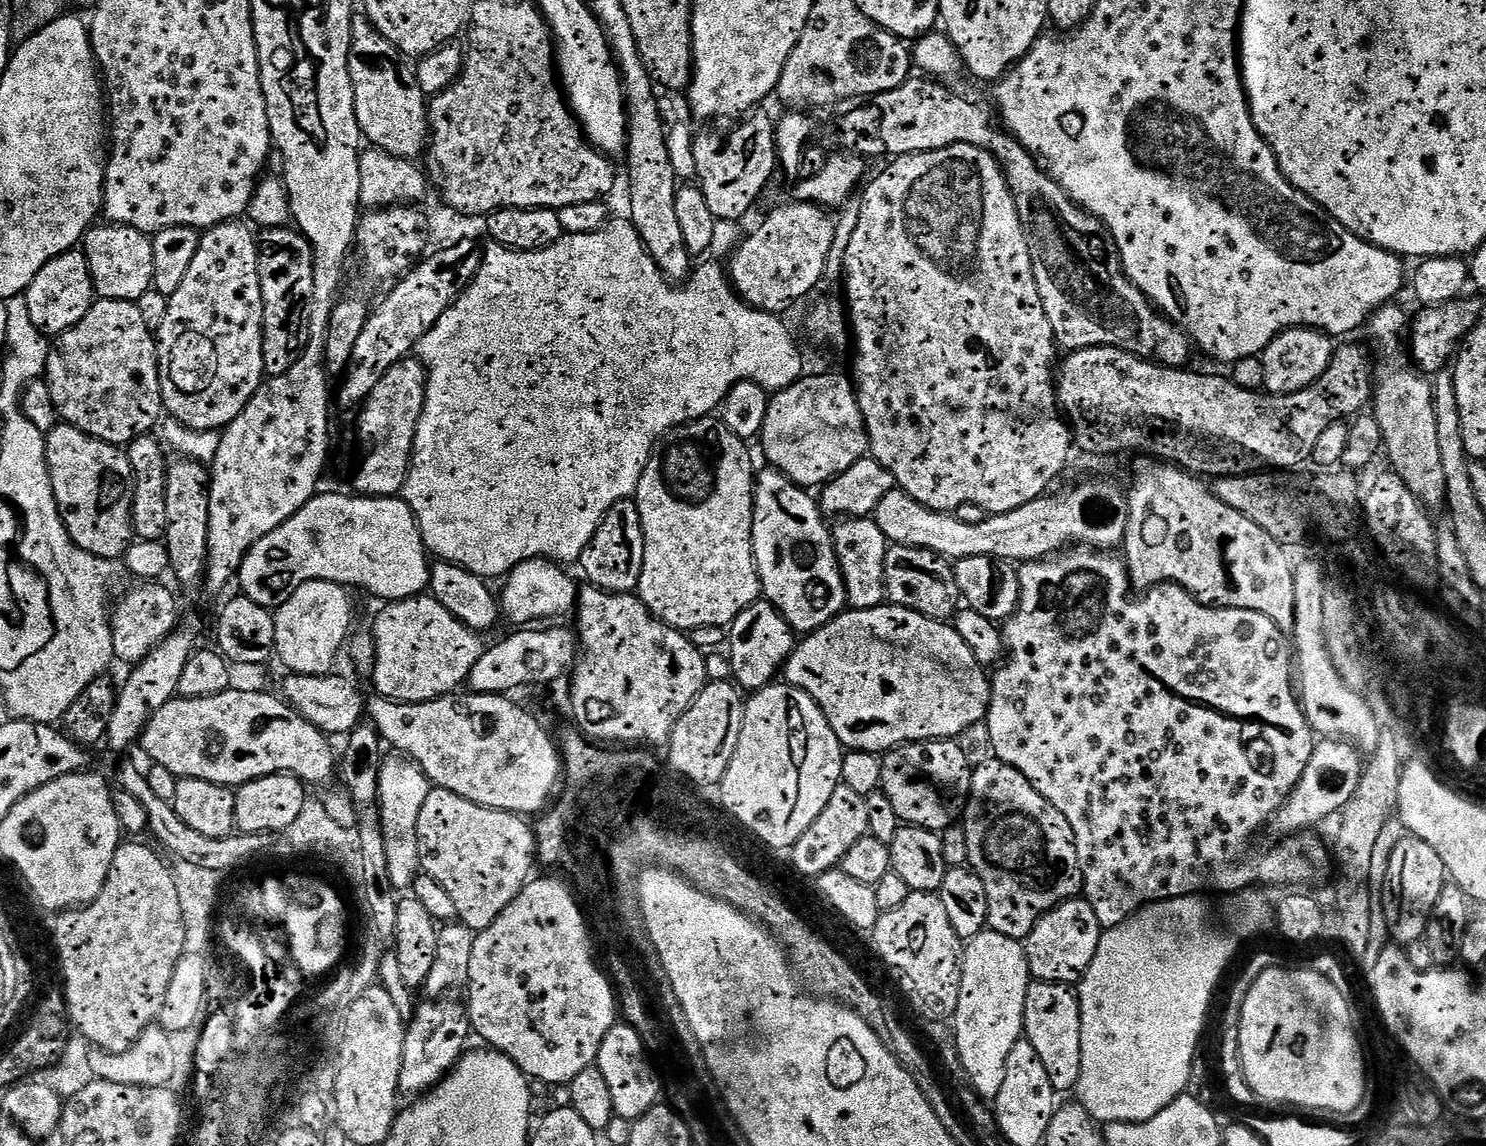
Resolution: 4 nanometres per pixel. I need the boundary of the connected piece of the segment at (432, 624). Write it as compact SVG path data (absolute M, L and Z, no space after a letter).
M431 594L413 596L410 600L397 600L389 603L376 616L376 621L370 624L373 638L376 640L377 664L371 683L376 683L376 692L387 696L389 700L418 704L421 700L437 700L457 691L461 683L467 681L470 670L482 658L486 647L485 641L472 629L467 628L446 606L442 606Z

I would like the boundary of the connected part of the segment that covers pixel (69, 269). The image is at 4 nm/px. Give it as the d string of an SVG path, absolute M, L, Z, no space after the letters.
M83 251L64 252L46 262L46 266L38 270L34 282L28 288L26 299L30 318L34 318L34 326L38 326L38 330L49 338L58 338L82 322L94 303L92 275Z

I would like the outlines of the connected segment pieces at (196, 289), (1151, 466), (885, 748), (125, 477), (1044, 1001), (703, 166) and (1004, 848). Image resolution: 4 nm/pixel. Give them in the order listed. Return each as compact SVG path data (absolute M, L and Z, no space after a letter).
M244 222L218 224L201 235L198 254L182 286L168 297L166 319L158 333L160 389L164 411L188 432L219 433L242 414L265 379L264 307L260 285L260 253L253 229Z
M1140 458L1136 464L1136 481L1132 484L1132 492L1127 493L1128 497L1128 529L1124 535L1122 545L1122 556L1128 565L1128 575L1133 572L1140 572L1140 560L1148 564L1148 584L1151 588L1158 584L1177 584L1182 586L1200 604L1206 604L1214 608L1237 608L1238 610L1258 610L1258 614L1266 614L1271 620L1281 628L1285 634L1292 634L1295 630L1296 622L1296 572L1292 564L1288 561L1285 545L1273 538L1266 530L1251 521L1246 514L1240 513L1232 506L1220 501L1213 489L1199 475L1185 470L1172 462L1161 462L1156 458Z
M887 602L879 604L877 608L845 610L826 626L822 626L816 632L807 633L793 649L792 656L784 665L782 672L787 683L793 688L801 688L806 694L810 694L810 698L814 698L814 702L824 711L824 717L830 722L834 734L840 739L845 749L857 752L887 754L906 744L923 744L930 740L956 740L963 732L970 731L979 720L981 723L987 717L988 708L992 705L992 685L989 673L976 660L970 646L963 641L951 623L931 620L920 612L900 608L896 604Z
M60 422L51 432L47 433L46 443L48 445L48 469L50 470L50 478L52 479L52 489L54 490L54 498L56 505L60 511L62 522L66 526L66 530L70 534L70 538L82 550L86 550L95 556L101 556L103 560L119 561L121 557L128 551L134 540L134 529L132 527L132 499L136 493L136 475L132 472L132 463L128 461L128 453L123 447L107 444L101 440L95 440L92 436L88 436L82 430L71 428L69 424Z
M1038 980L1029 983L1024 1007L1024 1036L1038 1050L1058 1094L1079 1089L1082 1074L1082 1010L1075 987Z
M763 112L743 119L730 134L706 130L695 135L694 160L703 196L717 221L738 220L744 217L762 196L762 190L778 165L775 123Z
M989 758L985 764L976 764L972 770L972 790L968 793L968 803L962 813L962 827L966 830L966 846L968 847L968 864L978 878L982 878L982 886L986 886L986 898L988 899L988 928L998 934L1006 934L1006 938L1014 938L1018 941L1025 941L1028 935L1034 930L1034 926L1052 909L1068 900L1077 899L1081 895L1084 886L1084 875L1076 849L1076 839L1070 830L1070 822L1066 822L1063 814L1055 808L1034 786L1030 786L1028 779L1014 766L1003 764L1000 760Z

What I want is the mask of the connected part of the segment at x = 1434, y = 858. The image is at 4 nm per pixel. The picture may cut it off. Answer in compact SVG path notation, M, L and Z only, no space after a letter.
M1405 838L1392 856L1391 872L1387 878L1387 895L1383 901L1389 934L1397 945L1407 946L1415 940L1425 939L1428 919L1431 918L1436 903L1444 892L1444 885L1450 877L1444 869L1442 858L1434 851L1434 846L1415 838Z

